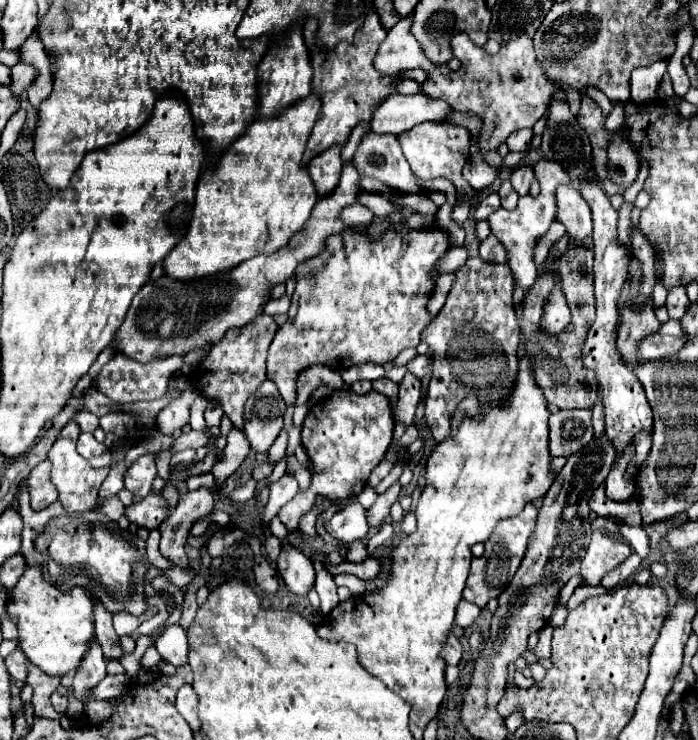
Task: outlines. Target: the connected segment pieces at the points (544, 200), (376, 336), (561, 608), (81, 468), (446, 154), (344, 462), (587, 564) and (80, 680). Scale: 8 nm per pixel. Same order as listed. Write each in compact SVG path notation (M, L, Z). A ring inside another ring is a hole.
M542 159L534 165L534 173L536 179L540 181L540 193L538 197L520 197L518 205L514 211L506 211L506 209L498 209L490 215L490 227L492 233L498 237L498 241L506 247L508 253L508 265L512 269L514 275L514 283L522 289L528 289L536 277L538 277L538 265L534 263L534 247L538 243L538 239L542 235L546 235L546 231L550 229L552 221L556 221L556 197L554 197L554 189L560 183L570 183L568 173L564 171L564 167L556 167L556 163Z
M394 211L388 215L390 229L378 237L370 237L370 225L346 227L338 235L326 239L326 249L306 259L296 269L296 291L288 311L288 321L278 329L270 349L266 375L272 379L284 397L286 405L296 401L296 379L302 369L314 363L324 363L332 369L346 369L360 363L384 365L392 361L402 349L420 343L422 329L432 321L428 313L428 299L436 287L434 265L450 249L450 235L442 227L412 229L402 225L404 215Z
M556 603L556 605L554 605L552 619L550 619L550 625L552 625L552 627L560 627L560 623L562 623L562 621L566 621L566 617L568 617L568 607L566 607L566 605Z
M70 421L58 435L54 447L48 453L48 459L52 461L51 481L54 487L58 489L58 501L64 505L64 509L68 513L76 513L76 511L90 511L96 503L98 497L98 489L102 485L102 481L108 477L110 467L104 469L94 469L90 467L90 463L78 455L76 451L76 441L80 435L80 427L76 421Z
M422 123L400 133L398 143L402 143L402 151L416 177L420 179L446 177L458 187L466 185L462 177L462 167L470 157L470 133L464 127L452 123Z
M334 391L330 397L318 401L310 407L302 425L302 445L310 457L312 485L306 491L286 503L280 511L280 519L288 529L298 527L298 519L314 507L318 497L344 501L356 497L372 473L372 469L384 459L394 433L394 417L390 399L370 391L366 395L356 395L352 391Z
M606 529L592 531L592 543L582 561L580 573L584 577L584 583L590 583L590 585L598 585L608 571L612 571L628 557L628 547L624 545L620 547L620 543L616 543L614 539L608 539L604 531Z
M96 637L92 641L94 643L90 643L88 653L84 655L86 659L82 659L82 663L76 671L76 677L74 677L74 695L78 699L84 697L88 689L98 685L106 677L106 659L104 659L102 647L96 641Z

